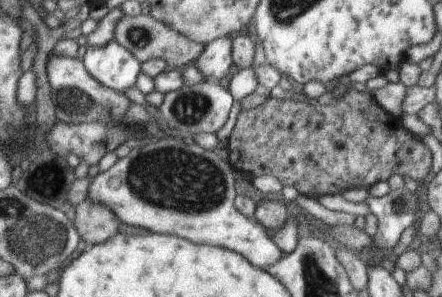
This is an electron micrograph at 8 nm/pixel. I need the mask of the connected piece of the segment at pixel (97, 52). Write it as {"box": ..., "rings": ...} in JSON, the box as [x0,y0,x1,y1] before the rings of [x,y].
{"box":[82,39,142,92],"rings":[[[115,39],[102,46],[89,46],[82,62],[101,85],[118,92],[135,86],[142,71],[142,63]]]}

